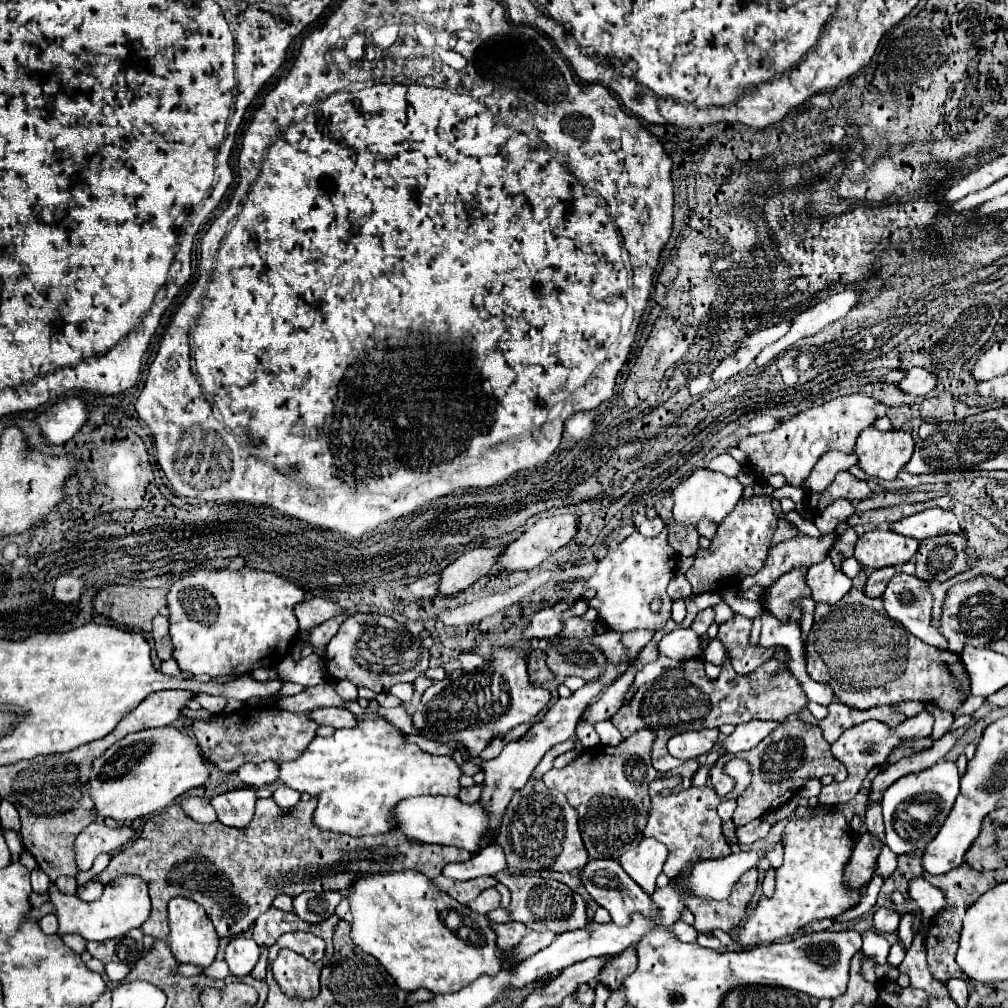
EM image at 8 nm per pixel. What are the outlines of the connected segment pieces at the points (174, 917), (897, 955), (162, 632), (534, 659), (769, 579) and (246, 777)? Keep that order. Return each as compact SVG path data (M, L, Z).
M175 897L169 903L169 937L167 945L177 959L177 963L191 963L197 967L209 967L215 961L217 947L219 947L219 937L215 933L215 927L211 919L207 917L205 909L201 909L199 903L187 897Z
M897 939L897 941L895 941L895 945L893 945L893 947L891 947L891 951L889 951L889 959L887 959L887 961L889 961L891 965L895 965L895 967L897 967L897 965L901 965L903 957L905 957L905 947L903 947L903 945L901 945L901 941Z
M157 615L153 619L153 639L155 639L155 649L157 649L157 657L161 661L167 661L173 657L173 645L171 645L171 637L169 637L169 619L165 615Z
M535 649L535 651L529 653L527 667L529 667L529 677L531 677L531 681L533 681L535 685L539 685L539 683L549 681L549 679L555 677L555 675L549 671L545 659L547 659L547 655L545 655L545 651L541 651L541 649Z
M827 533L821 537L809 537L809 535L797 535L789 541L783 541L779 545L775 545L769 555L767 561L763 565L763 569L751 577L747 577L741 585L739 591L749 591L753 585L759 587L769 587L769 583L773 583L773 579L777 579L777 575L783 575L785 571L807 563L813 565L821 563L829 553L829 549L835 545L837 541L837 533Z
M265 761L265 763L247 763L237 771L239 779L251 787L251 789L259 789L267 783L273 783L277 779L277 763L273 761Z

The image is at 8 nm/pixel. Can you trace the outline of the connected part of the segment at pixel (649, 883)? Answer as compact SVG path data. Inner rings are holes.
M643 837L641 843L619 857L621 867L625 873L637 881L649 895L655 891L655 879L663 869L667 859L667 847L651 837Z

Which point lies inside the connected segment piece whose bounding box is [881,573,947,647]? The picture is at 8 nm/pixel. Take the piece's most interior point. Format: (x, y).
(907, 599)

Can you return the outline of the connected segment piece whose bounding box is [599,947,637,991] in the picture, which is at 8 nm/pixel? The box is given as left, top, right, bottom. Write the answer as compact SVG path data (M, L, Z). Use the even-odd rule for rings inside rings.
M627 947L623 953L611 957L603 969L599 971L599 981L603 981L605 985L609 985L613 991L621 987L621 979L625 979L625 975L633 973L637 967L637 955L635 955L635 947Z

